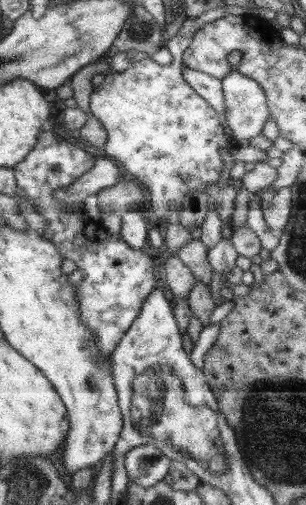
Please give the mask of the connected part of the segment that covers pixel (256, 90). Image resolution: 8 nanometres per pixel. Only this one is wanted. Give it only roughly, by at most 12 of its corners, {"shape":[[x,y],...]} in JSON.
{"shape":[[241,52],[221,79],[226,129],[247,144],[270,118],[261,85],[238,70]]}

